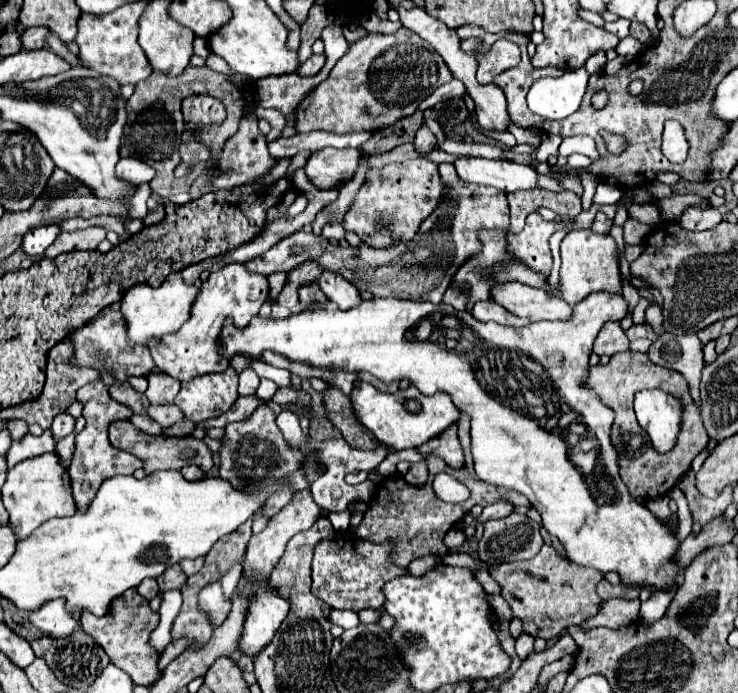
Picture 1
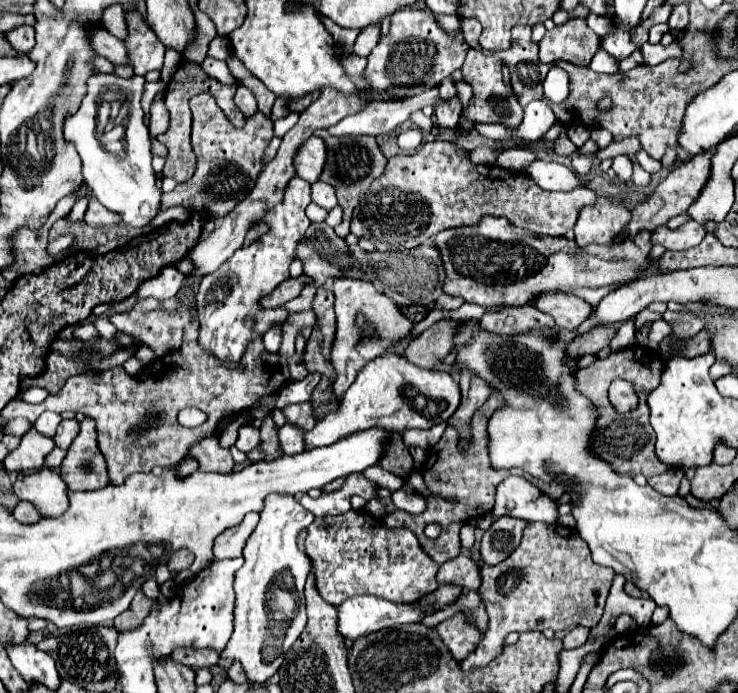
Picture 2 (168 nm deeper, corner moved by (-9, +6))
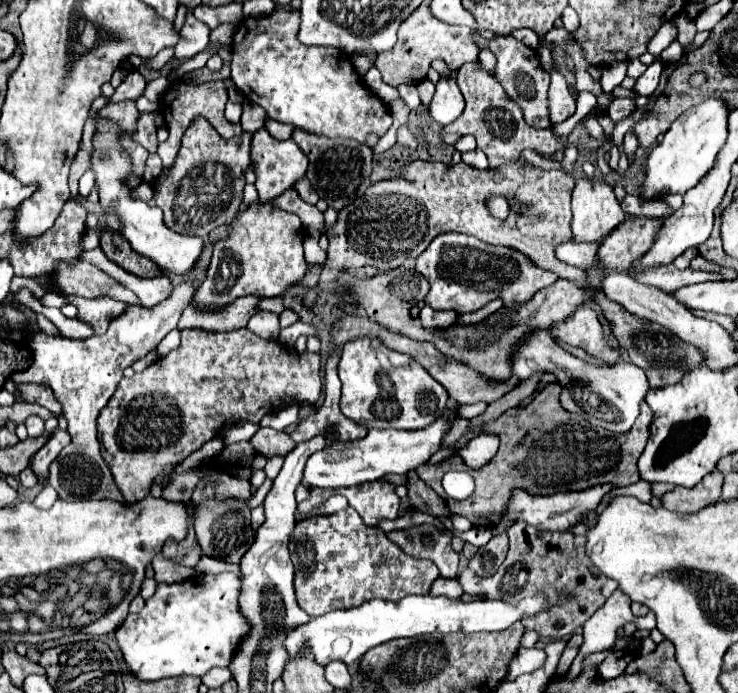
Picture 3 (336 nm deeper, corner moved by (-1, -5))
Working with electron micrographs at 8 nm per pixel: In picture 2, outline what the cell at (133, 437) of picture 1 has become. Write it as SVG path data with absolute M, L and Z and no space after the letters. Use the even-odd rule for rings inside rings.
M204 437L194 443L186 457L192 457L200 463L200 471L216 471L216 473L230 473L234 467L234 459L228 449L220 447L218 437Z

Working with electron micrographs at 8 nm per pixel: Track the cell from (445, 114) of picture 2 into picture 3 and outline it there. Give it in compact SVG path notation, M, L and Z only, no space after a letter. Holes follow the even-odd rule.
M450 70L448 76L440 76L434 98L430 102L430 118L440 126L454 122L464 108L464 98L456 84L458 70Z

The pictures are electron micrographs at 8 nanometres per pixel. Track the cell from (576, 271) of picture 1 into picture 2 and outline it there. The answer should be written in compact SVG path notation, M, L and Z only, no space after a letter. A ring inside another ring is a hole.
M598 197L594 205L582 209L574 225L574 241L578 247L586 247L590 243L614 245L622 237L628 221L630 211L624 203L610 197Z

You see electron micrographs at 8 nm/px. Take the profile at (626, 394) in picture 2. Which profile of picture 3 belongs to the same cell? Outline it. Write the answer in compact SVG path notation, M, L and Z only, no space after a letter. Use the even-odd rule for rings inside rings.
M536 332L534 336L530 336L530 340L526 340L526 344L522 344L522 348L518 348L518 356L514 356L512 372L520 380L526 380L532 374L542 374L542 372L554 374L558 384L562 386L562 394L560 394L562 408L568 412L578 412L590 424L606 428L610 432L630 432L632 424L636 422L636 418L640 414L640 402L644 400L644 396L648 392L646 374L638 366L634 366L630 362L618 362L614 368L608 368L604 364L588 364L588 362L572 356L570 352L562 350L548 332ZM576 384L584 392L596 392L600 396L602 404L608 404L610 408L614 408L616 416L592 416L590 408L584 410L582 400L578 400L578 410L576 410ZM580 406L582 406L582 410L580 410Z

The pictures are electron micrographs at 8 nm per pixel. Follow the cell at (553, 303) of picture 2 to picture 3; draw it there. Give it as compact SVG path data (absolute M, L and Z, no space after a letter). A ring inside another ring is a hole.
M580 306L576 314L566 318L566 322L558 324L554 330L550 330L552 336L562 338L566 344L586 350L586 354L602 358L604 364L614 366L620 358L618 348L612 348L602 332L602 324L596 316L596 312L588 306Z

